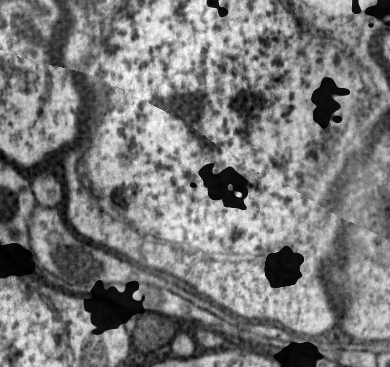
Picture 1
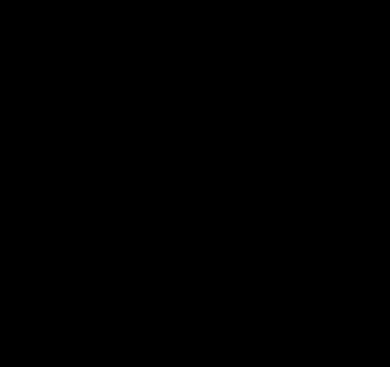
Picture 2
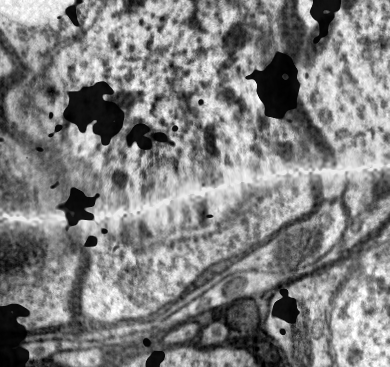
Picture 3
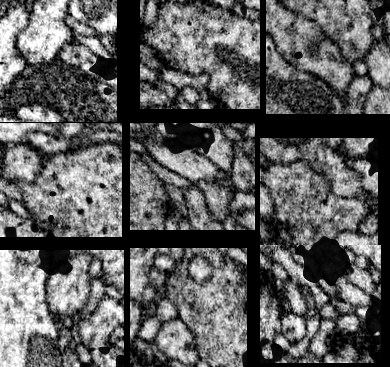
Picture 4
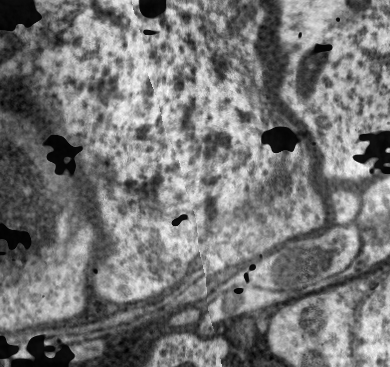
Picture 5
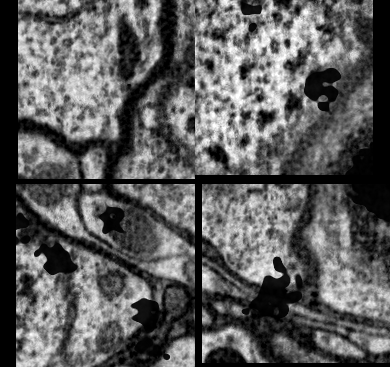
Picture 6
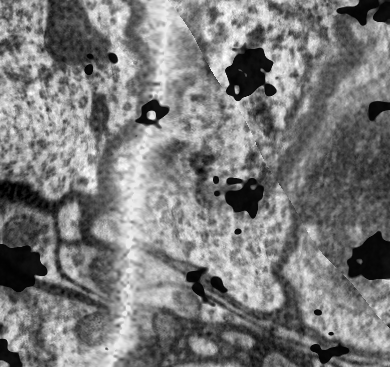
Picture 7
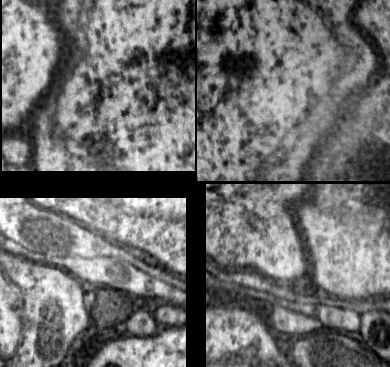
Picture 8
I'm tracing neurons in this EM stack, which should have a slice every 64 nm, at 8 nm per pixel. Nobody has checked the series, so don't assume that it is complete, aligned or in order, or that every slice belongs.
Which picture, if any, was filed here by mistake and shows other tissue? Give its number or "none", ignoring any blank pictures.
4

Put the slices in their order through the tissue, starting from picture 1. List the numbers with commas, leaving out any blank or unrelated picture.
1, 8, 3, 5, 6, 7

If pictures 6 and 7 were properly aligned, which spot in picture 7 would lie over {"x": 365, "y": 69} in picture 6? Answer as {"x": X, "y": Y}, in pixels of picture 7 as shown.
{"x": 357, "y": 70}

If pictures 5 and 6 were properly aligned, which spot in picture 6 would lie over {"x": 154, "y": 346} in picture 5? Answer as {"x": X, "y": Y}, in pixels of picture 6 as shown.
{"x": 263, "y": 334}

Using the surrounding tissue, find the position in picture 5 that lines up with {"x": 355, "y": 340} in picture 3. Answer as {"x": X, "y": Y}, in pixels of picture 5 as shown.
{"x": 377, "y": 348}

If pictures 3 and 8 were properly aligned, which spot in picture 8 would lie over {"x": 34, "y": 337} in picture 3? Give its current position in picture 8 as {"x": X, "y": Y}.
{"x": 342, "y": 306}

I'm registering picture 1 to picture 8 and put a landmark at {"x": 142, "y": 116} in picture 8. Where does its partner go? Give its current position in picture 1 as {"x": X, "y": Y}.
{"x": 173, "y": 171}

